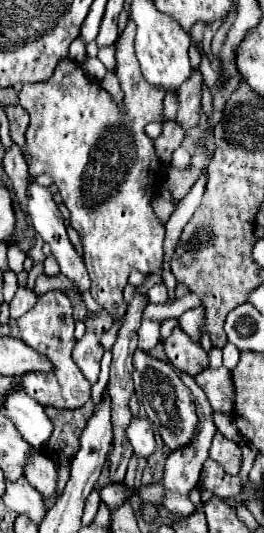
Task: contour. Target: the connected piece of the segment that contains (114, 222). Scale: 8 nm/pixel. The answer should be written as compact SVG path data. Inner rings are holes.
M129 19L123 35L115 45L115 75L119 77L121 89L125 93L125 115L121 115L119 107L111 101L111 95L101 85L91 83L85 73L79 71L79 65L75 65L71 59L63 59L47 83L25 83L19 93L19 103L31 117L29 129L25 133L25 145L21 149L29 165L29 175L39 177L47 173L55 181L61 201L71 213L71 227L79 233L81 239L83 259L91 279L90 292L95 301L105 311L109 311L113 321L119 321L125 315L127 301L123 299L123 289L127 285L129 273L157 273L161 269L165 239L165 225L159 223L151 209L151 197L163 183L163 163L155 155L153 141L145 135L145 125L149 121L161 121L165 93L145 83L139 61L135 57L133 39L135 23Z

